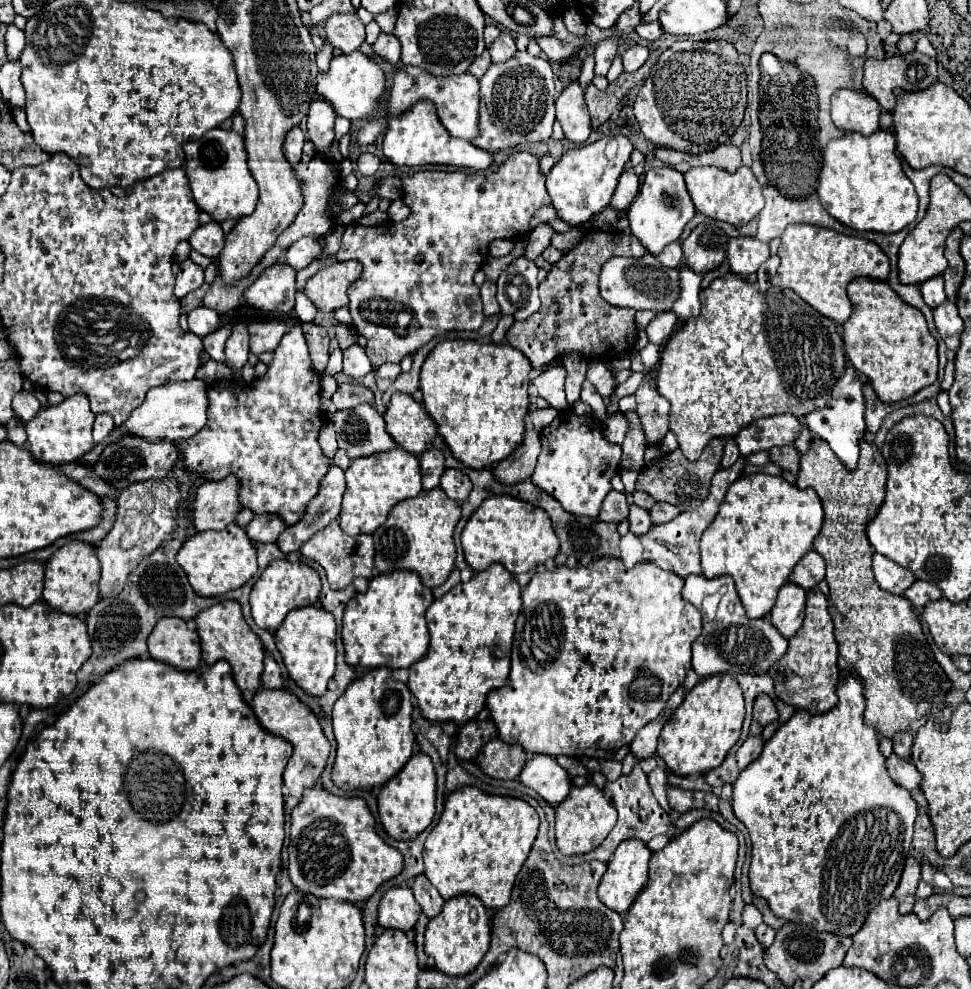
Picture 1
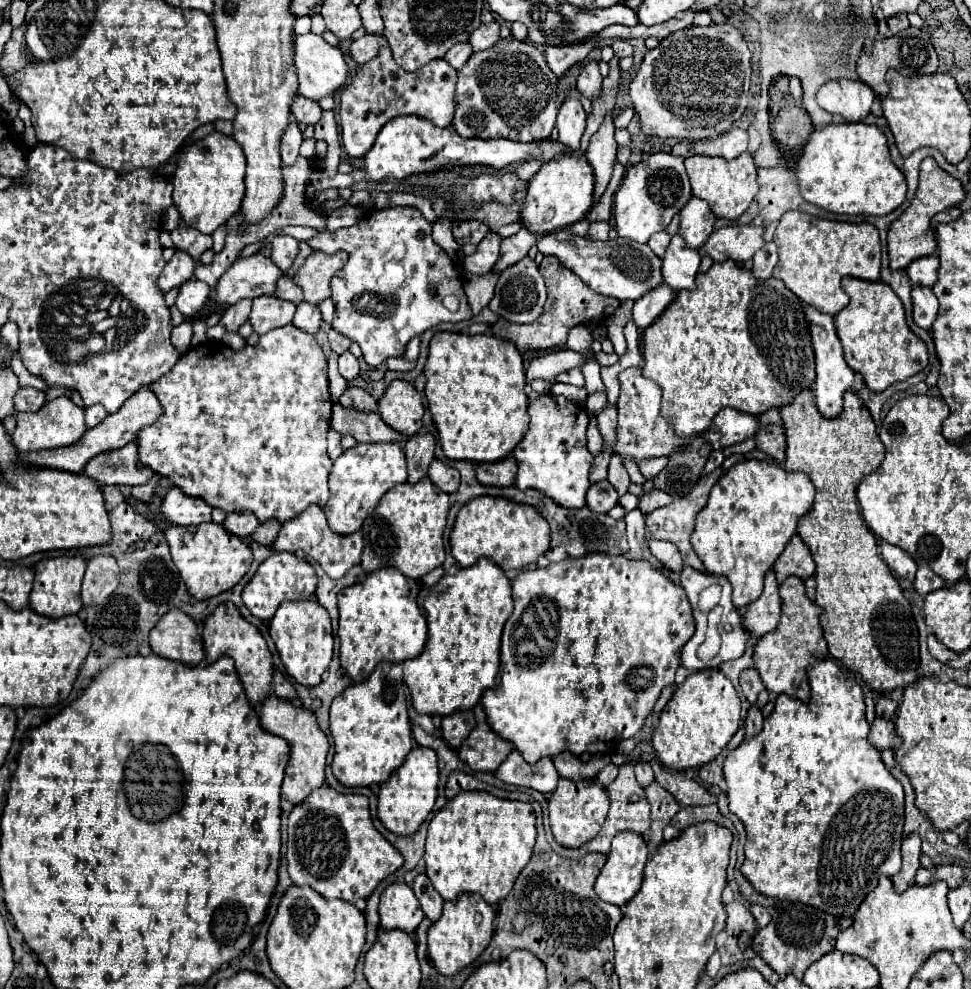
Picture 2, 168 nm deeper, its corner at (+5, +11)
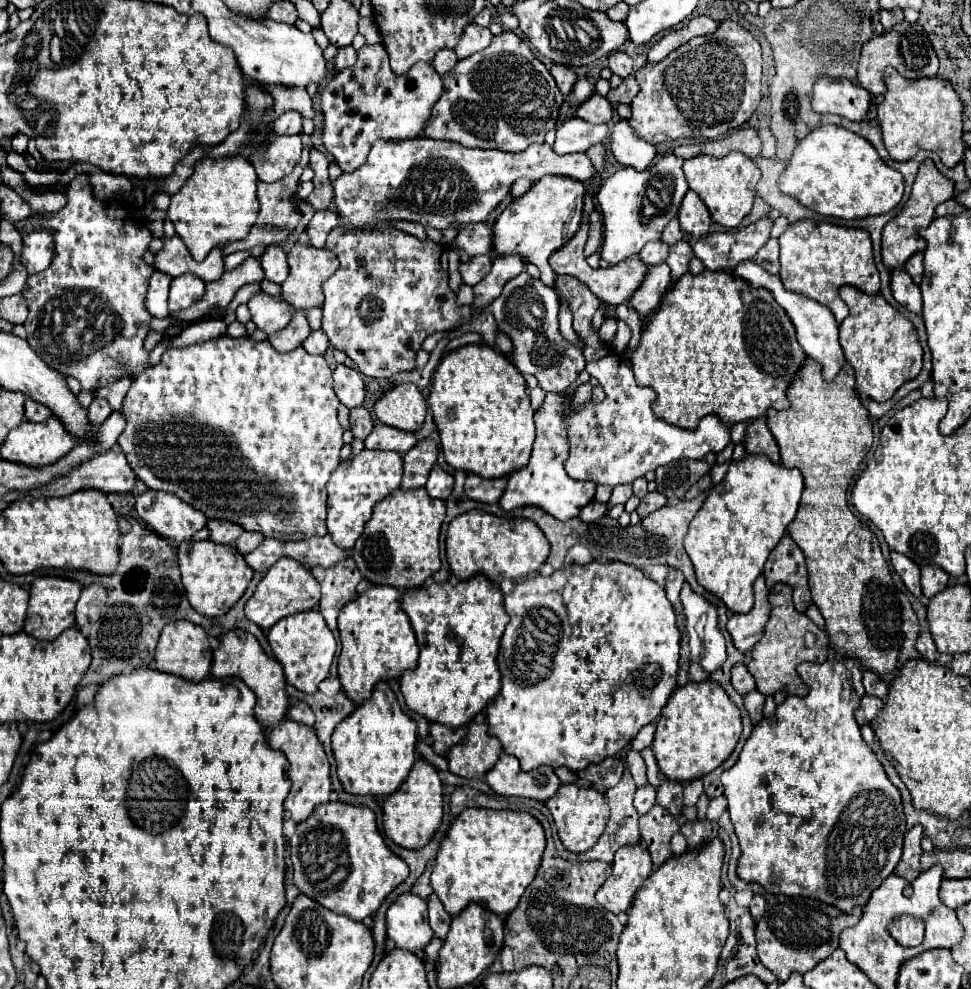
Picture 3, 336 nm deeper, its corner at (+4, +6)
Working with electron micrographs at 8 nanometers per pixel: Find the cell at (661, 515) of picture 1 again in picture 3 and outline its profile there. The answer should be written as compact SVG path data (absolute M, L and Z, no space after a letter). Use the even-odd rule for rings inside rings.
M647 492L647 494L641 498L641 504L637 506L637 514L639 514L641 518L645 518L647 514L663 508L665 504L667 504L665 494L661 494L661 492Z

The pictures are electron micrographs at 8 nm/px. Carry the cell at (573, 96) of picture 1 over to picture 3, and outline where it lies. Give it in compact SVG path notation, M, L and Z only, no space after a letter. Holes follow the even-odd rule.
M571 118L557 128L553 150L557 154L587 152L591 146L603 142L607 136L609 136L609 128L605 124L589 124L581 118Z

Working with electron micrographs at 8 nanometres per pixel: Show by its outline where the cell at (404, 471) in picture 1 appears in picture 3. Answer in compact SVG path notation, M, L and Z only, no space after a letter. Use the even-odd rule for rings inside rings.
M365 448L359 454L351 454L347 460L339 462L337 470L327 482L327 530L339 548L353 548L365 522L371 518L375 502L397 490L401 476L401 456L397 452L377 452Z

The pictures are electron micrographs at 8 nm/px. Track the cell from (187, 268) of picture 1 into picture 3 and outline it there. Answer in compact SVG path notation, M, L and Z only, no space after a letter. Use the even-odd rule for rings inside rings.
M153 272L147 294L145 294L145 308L149 310L151 316L155 318L165 318L167 316L167 298L169 298L169 284L171 278L161 272Z

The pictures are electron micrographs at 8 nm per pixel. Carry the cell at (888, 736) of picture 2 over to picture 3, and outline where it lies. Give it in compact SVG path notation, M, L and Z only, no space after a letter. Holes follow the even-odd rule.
M865 694L861 698L861 704L859 708L855 710L855 720L859 722L859 726L863 724L869 724L869 720L873 720L883 708L883 700L881 698L873 698L871 694Z

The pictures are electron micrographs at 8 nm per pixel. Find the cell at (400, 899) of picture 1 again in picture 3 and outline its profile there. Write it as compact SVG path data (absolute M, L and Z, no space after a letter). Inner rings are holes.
M403 894L395 900L387 910L387 936L397 948L425 950L435 936L427 920L427 900L415 894Z

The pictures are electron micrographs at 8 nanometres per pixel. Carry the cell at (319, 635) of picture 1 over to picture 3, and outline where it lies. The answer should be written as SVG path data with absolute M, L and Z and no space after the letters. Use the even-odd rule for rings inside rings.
M311 610L311 612L299 612L299 614L291 614L287 618L281 618L269 630L267 640L273 650L273 656L285 668L287 682L301 692L309 692L309 694L317 692L319 682L329 676L329 666L331 666L335 650L337 650L335 636L329 630L329 626L325 624L325 620L321 618L321 614Z

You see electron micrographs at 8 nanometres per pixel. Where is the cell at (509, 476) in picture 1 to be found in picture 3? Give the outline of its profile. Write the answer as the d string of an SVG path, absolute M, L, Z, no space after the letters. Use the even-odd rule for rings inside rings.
M467 474L465 480L465 494L475 500L475 502L485 502L493 504L501 498L503 490L507 486L507 478L495 478L495 480L485 480L475 474Z

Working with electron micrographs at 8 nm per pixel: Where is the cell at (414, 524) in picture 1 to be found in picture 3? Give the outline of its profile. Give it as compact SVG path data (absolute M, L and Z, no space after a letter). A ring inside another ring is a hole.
M425 488L395 490L373 508L371 520L365 524L361 538L353 546L351 558L361 574L375 582L397 590L411 590L431 578L439 562L439 530L445 518L445 502L429 498Z

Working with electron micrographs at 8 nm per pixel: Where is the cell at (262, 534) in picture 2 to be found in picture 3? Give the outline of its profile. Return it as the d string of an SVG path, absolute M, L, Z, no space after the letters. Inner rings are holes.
M243 532L237 542L235 542L235 548L241 552L241 554L247 554L253 550L253 546L257 546L259 542L263 540L261 534L253 534L253 532Z

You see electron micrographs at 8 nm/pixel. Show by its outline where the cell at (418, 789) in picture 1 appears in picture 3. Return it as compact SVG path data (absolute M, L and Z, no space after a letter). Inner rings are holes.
M417 760L407 780L395 794L385 800L383 806L383 828L385 834L401 848L421 848L433 838L443 820L443 786L439 772L425 760Z

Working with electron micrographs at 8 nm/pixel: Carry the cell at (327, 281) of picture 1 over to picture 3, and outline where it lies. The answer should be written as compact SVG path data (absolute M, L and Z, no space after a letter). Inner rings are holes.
M293 244L287 250L289 276L281 284L281 298L299 310L321 306L323 290L321 284L335 274L339 260L329 250L313 246Z

